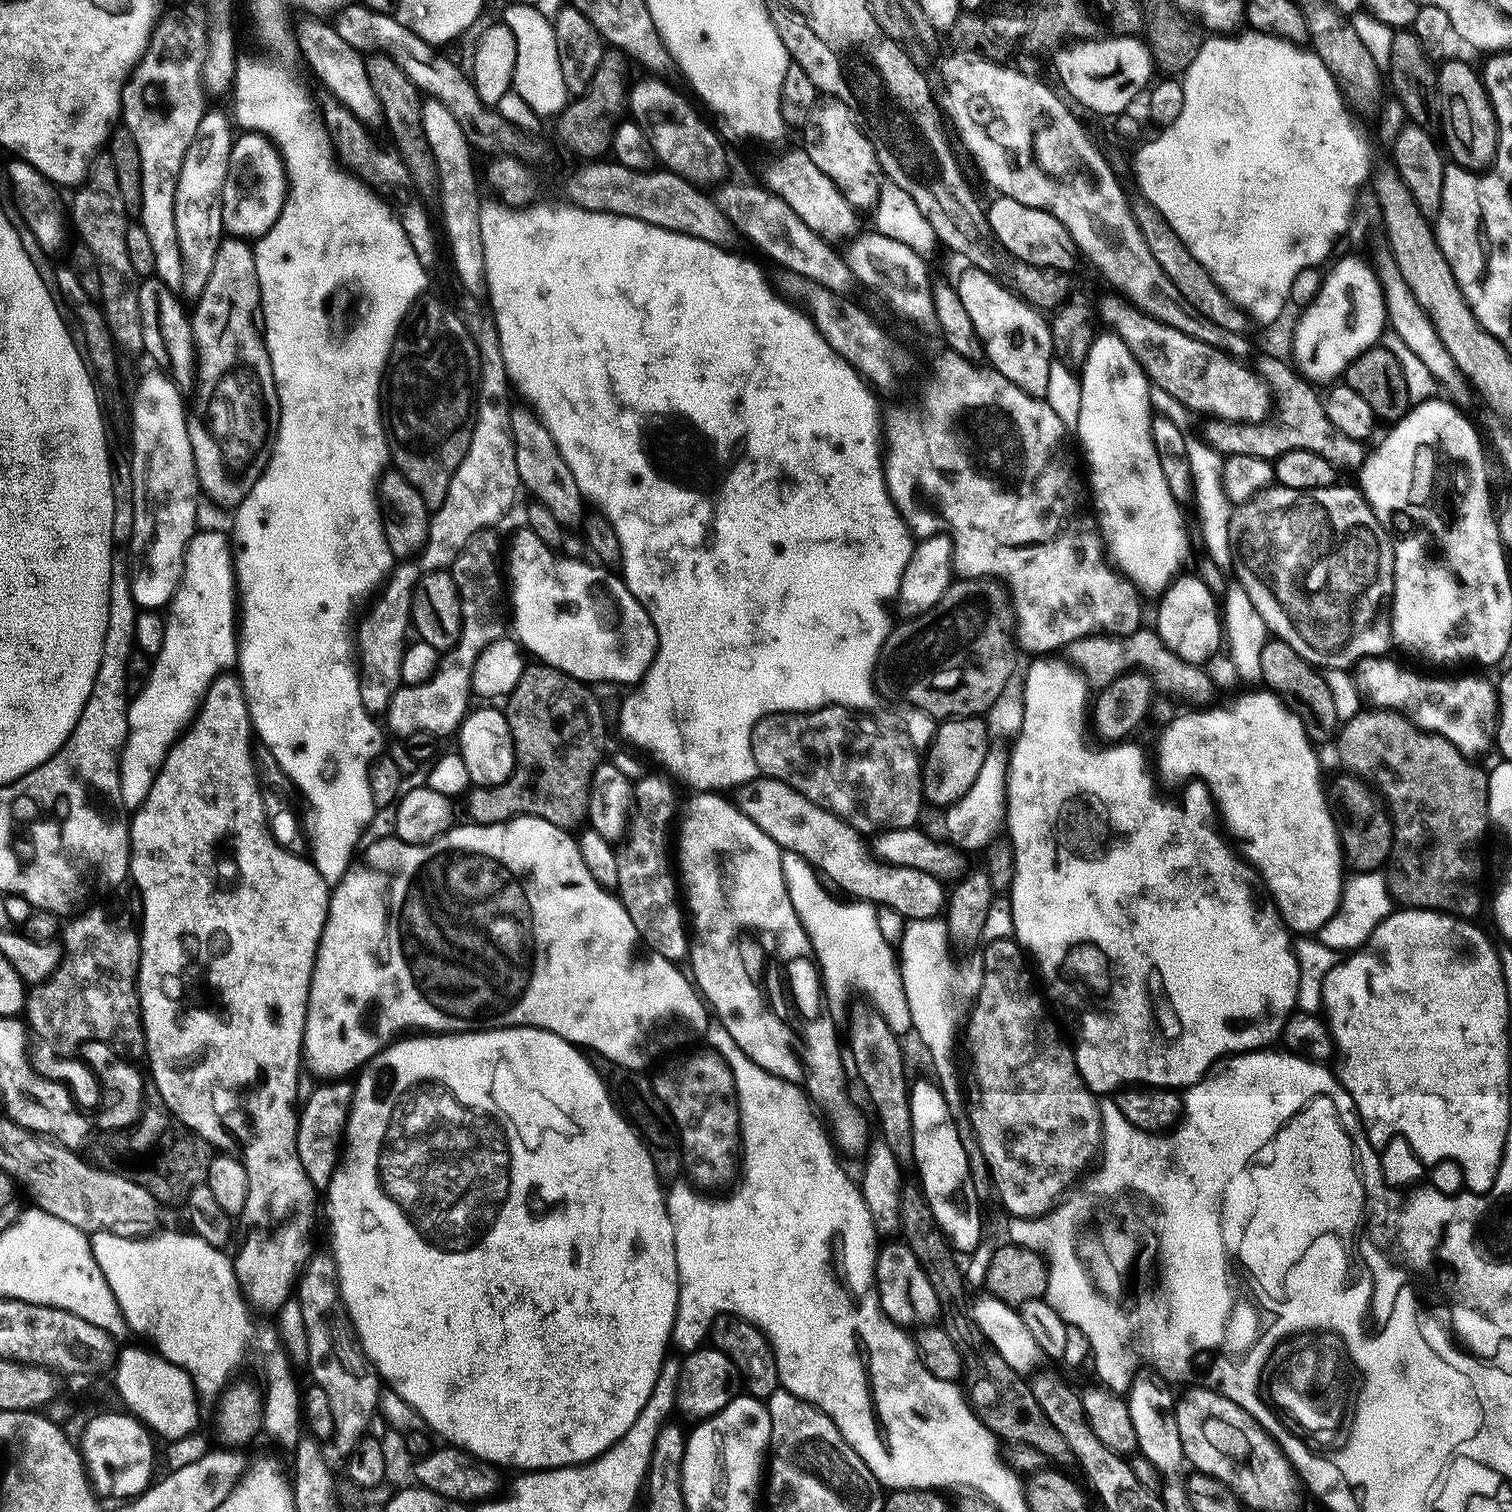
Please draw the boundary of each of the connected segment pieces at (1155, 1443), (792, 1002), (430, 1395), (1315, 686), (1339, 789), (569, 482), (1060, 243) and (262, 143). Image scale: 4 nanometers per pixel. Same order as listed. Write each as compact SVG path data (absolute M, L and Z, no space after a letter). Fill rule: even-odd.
M1136 1374L1132 1377L1126 1393L1126 1403L1129 1408L1130 1420L1137 1435L1136 1447L1138 1452L1160 1473L1163 1483L1174 1486L1178 1490L1185 1490L1185 1481L1176 1473L1176 1468L1171 1460L1180 1460L1184 1455L1182 1438L1178 1438L1178 1422L1174 1411L1174 1392L1165 1386L1159 1379L1151 1380L1148 1376Z
M696 792L693 800L688 805L683 805L682 815L678 820L678 832L680 828L680 860L678 856L678 876L688 887L688 896L686 892L686 912L690 917L690 961L692 960L691 979L694 981L701 997L710 1005L711 1011L714 1013L715 1019L730 1034L730 1038L734 1038L734 1042L738 1042L738 1046L747 1054L753 1062L758 1066L762 1066L762 1070L766 1070L775 1076L782 1076L794 1085L801 1083L802 1087L809 1097L817 1105L828 1111L827 1123L830 1125L830 1136L834 1141L835 1147L841 1153L844 1152L860 1152L863 1153L870 1143L870 1135L868 1136L868 1126L864 1122L864 1116L848 1101L848 1092L844 1089L844 1064L846 1068L846 1060L842 1055L842 1040L836 1037L836 1024L832 1021L832 1016L828 1012L820 1009L820 992L822 993L822 977L818 971L818 964L813 959L812 944L808 941L806 930L802 926L802 922L798 918L798 914L794 910L794 906L790 902L790 894L786 890L786 882L782 874L782 858L780 853L782 849L774 842L774 838L770 838L770 834L762 834L762 830L758 830L758 826L754 826L754 822L750 822L750 818L746 818L746 814L735 803L732 804L724 794L714 792Z
M490 1028L490 1029L487 1029L487 1030L481 1030L481 1031L479 1031L479 1032L454 1032L454 1033L451 1033L451 1034L412 1034L412 1035L409 1035L409 1036L408 1036L408 1037L407 1037L407 1038L400 1038L400 1039L397 1039L397 1040L396 1040L396 1041L395 1041L395 1042L393 1042L393 1043L391 1043L391 1044L389 1044L389 1045L387 1045L387 1046L386 1046L386 1047L385 1047L385 1048L384 1048L384 1049L383 1049L383 1050L381 1050L381 1052L379 1052L379 1053L378 1053L378 1054L377 1054L377 1055L376 1055L376 1056L375 1056L375 1058L373 1058L373 1060L370 1060L370 1061L368 1061L368 1063L367 1063L367 1065L366 1065L366 1067L365 1067L365 1068L364 1068L364 1069L363 1069L363 1071L361 1071L361 1072L360 1072L360 1073L359 1073L359 1076L360 1076L360 1075L361 1075L361 1076L360 1076L360 1081L358 1081L358 1082L357 1082L357 1081L355 1081L355 1084L354 1084L354 1091L353 1091L353 1093L352 1093L352 1110L351 1110L351 1112L350 1112L350 1114L349 1114L349 1115L348 1115L348 1126L347 1126L347 1128L345 1128L345 1129L344 1129L344 1142L343 1142L343 1145L342 1145L342 1159L341 1159L341 1160L340 1160L340 1161L339 1161L339 1163L337 1163L337 1165L336 1165L336 1169L335 1169L335 1170L333 1170L333 1172L332 1172L332 1177L331 1177L331 1178L330 1178L330 1182L329 1182L329 1183L328 1183L328 1187L327 1187L327 1189L326 1189L326 1195L328 1195L328 1201L326 1201L326 1202L325 1202L325 1204L324 1204L324 1201L323 1201L323 1204L322 1204L322 1206L323 1206L323 1209L324 1209L324 1206L325 1206L325 1208L326 1208L326 1209L328 1209L328 1210L330 1210L330 1214L329 1214L329 1216L328 1216L328 1228L329 1228L329 1230L330 1230L330 1231L332 1231L332 1245L330 1245L330 1251L331 1251L331 1253L332 1253L332 1257L334 1257L334 1258L335 1258L335 1259L336 1259L336 1269L337 1269L337 1270L338 1270L338 1278L339 1278L339 1279L340 1279L340 1297L341 1297L341 1298L342 1298L342 1299L343 1299L343 1300L344 1300L344 1305L345 1305L345 1306L346 1306L346 1310L347 1310L347 1311L348 1311L348 1317L349 1317L349 1318L350 1318L350 1319L351 1319L351 1320L352 1320L352 1324L353 1324L353 1326L355 1326L355 1328L356 1328L356 1336L357 1336L357 1337L358 1337L358 1338L359 1338L359 1340L360 1340L360 1344L361 1344L361 1345L362 1345L362 1347L363 1347L363 1348L364 1348L364 1352L365 1352L365 1353L366 1353L366 1354L367 1354L367 1356L368 1356L368 1359L369 1359L369 1360L371 1360L371 1361L372 1361L372 1364L373 1364L373 1366L374 1366L374 1367L375 1367L375 1368L376 1368L376 1371L377 1371L377 1372L379 1372L379 1374L380 1374L380 1379L381 1379L381 1381L383 1381L383 1383L384 1383L384 1384L385 1384L385 1385L387 1385L387 1387L388 1387L388 1388L389 1388L389 1389L392 1389L392 1390L393 1390L393 1391L395 1391L395 1392L396 1392L396 1393L398 1393L398 1395L400 1395L400 1396L401 1396L401 1397L402 1397L402 1399L404 1399L404 1400L405 1400L405 1401L406 1401L406 1403L408 1403L408 1404L409 1404L409 1406L411 1406L411 1407L412 1407L412 1408L413 1408L413 1409L414 1409L414 1410L415 1410L415 1411L416 1411L416 1412L417 1412L417 1414L419 1414L419 1415L420 1415L420 1416L421 1416L421 1418L422 1418L422 1420L423 1420L423 1423L424 1423L424 1424L425 1424L425 1425L427 1425L427 1427L428 1427L428 1428L429 1428L429 1426L430 1426L430 1427L432 1427L432 1428L433 1428L433 1430L434 1430L434 1431L436 1431L436 1432L437 1432L437 1434L438 1434L438 1435L440 1435L440 1436L445 1436L445 1438L446 1438L446 1439L448 1439L448 1440L445 1440L445 1441L447 1441L447 1443L448 1443L448 1444L449 1444L449 1445L452 1445L452 1446L455 1446L455 1447L457 1447L457 1448L462 1448L462 1449L464 1449L464 1451L466 1451L466 1452L469 1452L469 1453L470 1453L470 1454L471 1454L471 1455L472 1455L472 1456L476 1456L476 1457L478 1457L478 1459L480 1459L480 1460L485 1460L485 1461L486 1461L486 1463L488 1463L488 1464L491 1464L491 1465L493 1465L493 1466L499 1466L499 1467L500 1467L500 1468L501 1468L501 1469L504 1469L504 1468L520 1468L520 1469L516 1469L516 1470L543 1470L543 1469L546 1469L546 1468L571 1468L571 1467L573 1467L573 1466L575 1466L575 1465L577 1465L577 1464L586 1464L586 1463L588 1463L588 1461L590 1461L590 1460L594 1460L594 1459L596 1459L596 1457L597 1457L597 1456L600 1456L600 1455L602 1455L602 1453L604 1453L604 1452L608 1452L608 1451L609 1451L609 1450L611 1450L611 1449L612 1449L612 1448L613 1448L613 1446L615 1446L615 1445L616 1445L616 1443L617 1443L617 1442L619 1442L619 1441L620 1441L620 1439L621 1439L621 1438L622 1438L622 1434L626 1434L626 1430L630 1430L630 1426L634 1426L634 1422L635 1422L635 1421L636 1421L636 1419L637 1419L637 1418L638 1418L638 1414L639 1414L639 1413L640 1413L640 1411L641 1411L641 1410L642 1410L642 1406L646 1406L646 1402L647 1402L647 1401L648 1401L648 1399L649 1399L649 1398L650 1398L650 1394L651 1394L651 1393L652 1393L652 1391L653 1391L653 1390L654 1390L654 1382L658 1382L658 1374L659 1374L659 1373L660 1373L660 1371L661 1371L661 1370L662 1370L662 1366L663 1366L663 1365L664 1365L664 1358L665 1358L665 1356L667 1356L667 1355L669 1355L669 1352L670 1352L670 1341L671 1341L671 1338L672 1338L672 1327L673 1327L673 1326L674 1326L674 1318L675 1318L675 1317L676 1317L676 1311L677 1311L677 1310L678 1310L678 1306L679 1306L679 1305L680 1305L680 1279L679 1279L679 1278L678 1278L678 1258L677 1258L677 1257L676 1257L676 1251L675 1251L675 1250L674 1250L674 1226L673 1226L673 1225L672 1225L672 1223L671 1223L671 1222L670 1222L670 1214L669 1214L669 1213L668 1213L668 1201L667 1201L667 1199L666 1199L666 1192L665 1192L665 1189L664 1189L664 1188L663 1188L663 1187L662 1187L662 1181L661 1181L661 1178L660 1178L660 1175L658 1175L658 1173L656 1173L656 1167L655 1167L655 1166L654 1166L654 1162L653 1162L653 1161L652 1161L652 1159L651 1159L651 1158L650 1158L650 1154L649 1154L649 1153L648 1153L648 1151L647 1151L647 1150L646 1150L646 1146L645 1146L645 1145L644 1145L644 1143L643 1143L643 1142L642 1142L642 1141L640 1141L640 1135L638 1135L638 1133L637 1133L637 1132L636 1132L636 1130L635 1130L635 1128L633 1128L633 1127L632 1127L632 1125L631 1125L631 1124L629 1124L629 1123L628 1123L628 1121L627 1121L627 1120L625 1120L625 1118L624 1118L624 1115L622 1115L622 1113L620 1113L620 1110L619 1110L619 1108L617 1108L617 1107L616 1107L616 1105L615 1105L615 1104L613 1104L613 1102L612 1102L612 1095L610 1095L610 1094L609 1094L609 1092L608 1092L608 1087L606 1087L606 1086L605 1086L605 1084L604 1084L604 1079L603 1079L603 1078L602 1078L602 1077L600 1077L600 1074L599 1074L599 1072L597 1072L597 1071L596 1071L596 1066L595 1066L595 1063L593 1063L593 1061L592 1061L592 1060L591 1060L591 1059L589 1059L589 1060L587 1060L587 1058L588 1058L588 1059L589 1059L589 1057L588 1057L588 1056L587 1056L587 1055L585 1055L585 1053L584 1053L584 1052L583 1052L583 1051L581 1051L581 1049L580 1049L580 1048L579 1048L579 1047L577 1047L577 1045L575 1045L575 1044L572 1044L572 1043L570 1043L570 1042L569 1042L569 1041L568 1041L568 1040L564 1040L564 1039L563 1039L563 1038L561 1038L561 1037L560 1037L560 1036L559 1036L559 1035L558 1035L558 1034L554 1034L554 1033L553 1033L553 1032L547 1032L547 1031L546 1031L546 1030L542 1030L542 1029L541 1029L541 1028Z
M1269 638L1265 642L1261 654L1259 679L1268 683L1265 684L1267 691L1275 692L1280 697L1280 701L1300 719L1309 740L1319 742L1319 740L1333 739L1338 728L1338 721L1328 681L1311 664L1307 664L1302 657L1294 654L1294 650L1286 646L1286 642L1275 638Z
M1351 774L1343 775L1329 779L1326 784L1328 806L1336 820L1343 859L1347 867L1356 872L1383 869L1388 863L1389 854L1392 853L1392 817L1369 781Z
M513 407L511 414L511 434L515 444L516 468L520 483L525 489L527 487L534 492L533 497L543 503L561 525L569 526L582 514L585 501L581 488L562 458L549 428L533 409L526 408Z
M997 195L995 199L996 201L990 206L987 205L986 208L988 230L994 237L995 243L1009 257L1012 255L1013 261L1030 264L1034 268L1068 274L1068 271L1076 264L1078 251L1075 242L1071 240L1070 234L1061 222L1046 210L1031 209L1030 206L1014 202L1014 198L1009 196Z
M241 131L233 139L230 166L226 174L226 182L222 186L222 222L225 233L241 238L264 236L266 230L270 230L270 226L274 226L274 222L278 222L278 214L282 214L282 206L287 196L288 174L284 171L284 158L279 147L263 132Z

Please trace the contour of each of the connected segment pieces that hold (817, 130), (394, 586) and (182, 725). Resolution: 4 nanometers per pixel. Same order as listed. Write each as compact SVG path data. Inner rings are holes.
M825 99L804 123L802 135L802 150L810 158L810 162L814 162L814 166L818 166L818 170L822 170L822 174L826 174L830 182L834 182L846 202L850 202L857 210L875 209L882 183L880 163L876 157L876 148L866 138L864 128L853 112L840 100Z
M408 558L399 561L393 567L387 577L385 586L377 595L377 598L379 597L378 600L369 608L366 616L361 620L358 626L358 632L356 633L355 631L354 634L359 694L362 697L364 708L367 709L370 714L387 711L390 697L402 686L401 666L404 649L406 649L408 645L410 636L412 599L424 576L424 572L418 569L418 563L416 558Z
M197 531L196 535L190 538L190 542L186 546L186 554L184 555L184 573L180 579L180 585L177 586L175 594L172 596L171 604L167 605L168 621L164 624L164 637L160 640L160 653L156 656L156 661L152 664L152 673L148 676L148 681L144 684L144 689L135 697L131 697L128 706L128 737L124 740L124 748L120 751L120 797L124 803L125 809L135 810L139 808L140 803L146 798L146 794L150 790L150 786L154 782L154 778L158 774L158 770L162 766L162 762L166 758L166 754L172 748L172 743L180 737L180 733L188 727L196 710L200 706L201 700L204 699L210 685L216 681L218 676L223 676L229 671L228 668L237 663L238 660L238 585L236 583L236 565L234 563L234 548L230 543L229 537L224 536L220 532L204 532Z

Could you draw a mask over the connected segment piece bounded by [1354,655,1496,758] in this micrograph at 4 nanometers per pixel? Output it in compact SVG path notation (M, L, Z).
M1387 655L1369 656L1360 661L1354 669L1354 679L1359 690L1365 697L1372 699L1371 703L1378 708L1391 708L1393 712L1400 712L1403 716L1413 720L1419 728L1427 732L1438 734L1446 738L1463 756L1476 758L1479 752L1484 752L1493 743L1494 736L1490 731L1492 713L1495 709L1495 689L1493 681L1483 680L1480 676L1460 676L1457 680L1447 680L1444 676L1419 676L1408 668L1388 660Z

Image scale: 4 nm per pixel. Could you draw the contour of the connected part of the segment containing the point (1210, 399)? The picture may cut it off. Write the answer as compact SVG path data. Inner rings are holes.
M1118 300L1105 302L1104 320L1108 323L1105 325L1111 326L1116 335L1124 339L1126 346L1132 352L1132 357L1143 368L1144 375L1155 387L1157 384L1170 399L1177 400L1182 407L1189 408L1192 412L1205 412L1206 415L1212 416L1208 418L1215 418L1217 421L1229 424L1254 425L1265 423L1269 419L1274 408L1272 389L1253 369L1252 373L1246 365L1231 360L1232 356L1227 351L1207 345L1198 338L1187 337L1186 334L1180 333L1170 325L1161 324L1153 317L1145 315L1132 304Z

